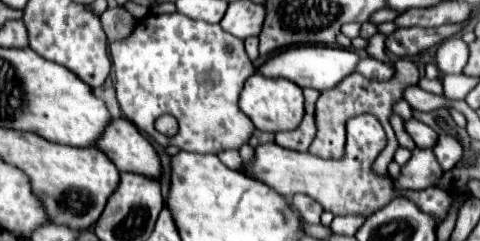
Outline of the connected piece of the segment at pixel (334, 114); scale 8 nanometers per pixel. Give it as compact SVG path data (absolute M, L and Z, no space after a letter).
M400 58L396 62L396 74L386 80L386 82L376 82L376 80L370 80L370 78L364 78L362 74L350 74L348 78L344 78L344 82L340 82L336 88L332 90L324 90L316 102L316 126L318 126L318 134L310 146L310 152L314 156L320 156L320 158L328 158L328 160L340 160L344 156L344 146L346 146L346 120L352 118L352 116L358 116L358 114L366 114L366 112L372 112L372 114L380 114L380 122L386 124L386 136L388 136L388 146L378 154L374 164L372 164L372 170L378 174L378 176L386 176L388 174L388 164L392 162L394 158L394 152L398 148L398 140L394 136L394 130L390 126L390 116L394 114L394 104L398 100L404 100L404 90L408 86L416 86L420 80L418 76L418 68L410 62L410 60L404 60Z

